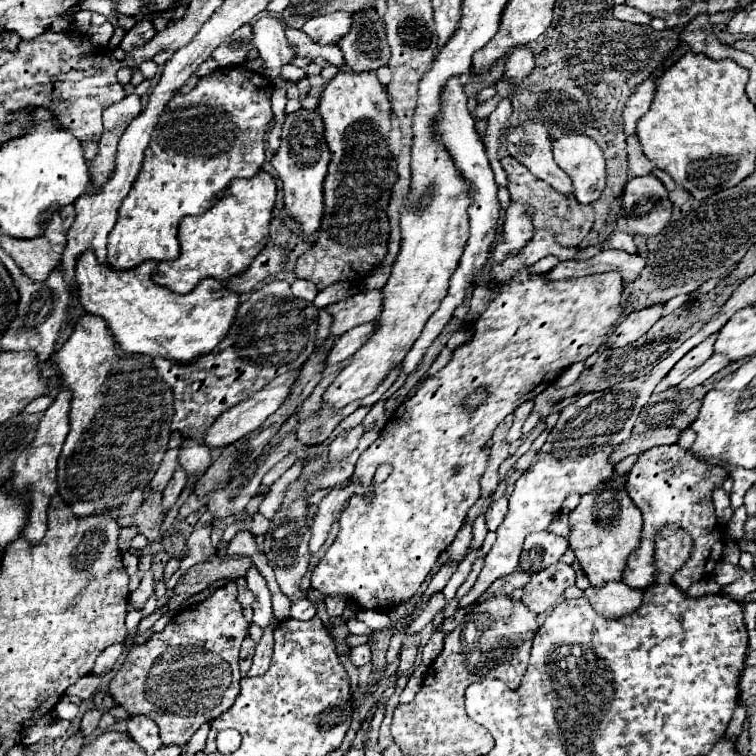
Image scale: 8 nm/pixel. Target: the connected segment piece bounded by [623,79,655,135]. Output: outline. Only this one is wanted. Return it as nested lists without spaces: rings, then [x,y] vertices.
[[[647,79],[629,97],[625,109],[623,109],[623,133],[625,135],[635,135],[635,125],[643,113],[647,113],[651,99],[655,95],[655,81]]]

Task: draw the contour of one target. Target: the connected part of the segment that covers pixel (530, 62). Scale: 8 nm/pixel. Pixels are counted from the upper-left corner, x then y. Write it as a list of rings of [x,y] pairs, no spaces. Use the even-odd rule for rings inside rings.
[[[515,47],[507,59],[507,67],[505,67],[505,77],[515,83],[515,87],[519,87],[519,83],[531,73],[535,65],[535,57],[531,53],[529,47]]]

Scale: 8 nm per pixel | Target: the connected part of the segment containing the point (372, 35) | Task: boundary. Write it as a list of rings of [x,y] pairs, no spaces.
[[[377,11],[355,13],[351,31],[339,41],[345,61],[351,71],[377,71],[387,65],[389,45],[385,39],[385,25]]]

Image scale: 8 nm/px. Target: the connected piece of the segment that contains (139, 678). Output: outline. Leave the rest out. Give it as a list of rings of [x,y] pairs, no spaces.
[[[231,581],[205,601],[177,613],[167,627],[161,633],[155,633],[145,645],[135,645],[129,651],[125,665],[109,683],[109,693],[129,715],[143,713],[151,717],[161,729],[163,743],[175,743],[185,749],[189,737],[203,723],[213,721],[223,711],[231,709],[231,703],[235,703],[241,681],[239,649],[247,635],[247,627],[249,623],[243,619],[241,605],[237,601],[237,585]]]

